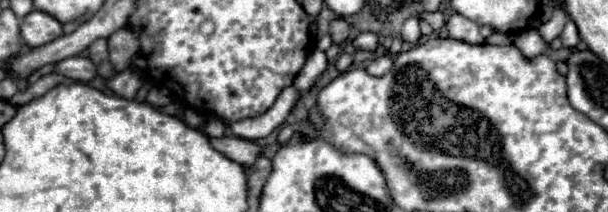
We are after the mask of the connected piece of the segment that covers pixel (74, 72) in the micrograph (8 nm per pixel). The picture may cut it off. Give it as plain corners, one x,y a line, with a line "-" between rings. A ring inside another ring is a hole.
69,57
55,63
55,73
73,81
91,81
95,77
95,65
87,57

